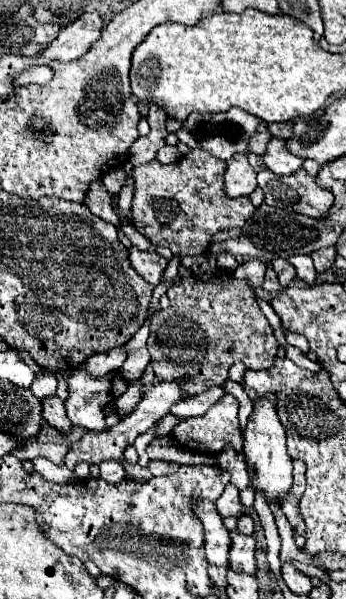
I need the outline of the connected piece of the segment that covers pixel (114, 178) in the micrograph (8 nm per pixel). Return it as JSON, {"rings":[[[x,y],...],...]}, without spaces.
{"rings":[[[109,169],[101,179],[103,179],[103,185],[107,187],[107,191],[111,195],[115,195],[121,191],[121,187],[125,183],[125,171],[123,169]]]}

